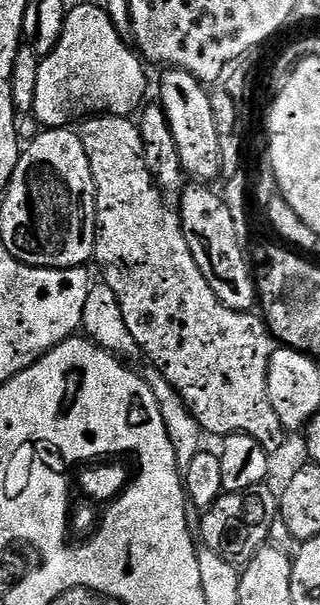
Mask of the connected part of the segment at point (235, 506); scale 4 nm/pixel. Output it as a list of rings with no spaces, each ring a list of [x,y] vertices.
[[[262,483],[248,492],[226,492],[216,505],[202,512],[201,537],[205,540],[204,548],[236,567],[249,565],[258,551],[270,544],[269,532],[279,517],[278,494],[272,493],[267,486],[268,484]]]

